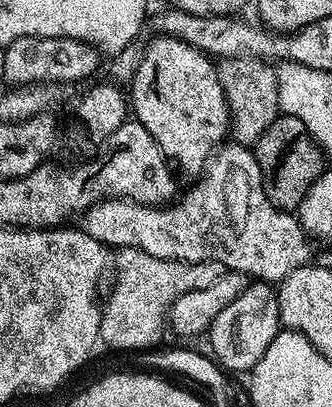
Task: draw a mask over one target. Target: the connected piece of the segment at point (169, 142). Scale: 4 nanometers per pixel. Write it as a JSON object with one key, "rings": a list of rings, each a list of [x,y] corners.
{"rings":[[[154,34],[151,37],[146,49],[141,49],[136,70],[128,81],[128,104],[133,119],[156,138],[167,161],[178,163],[194,178],[227,139],[230,107],[211,57],[174,36]]]}

